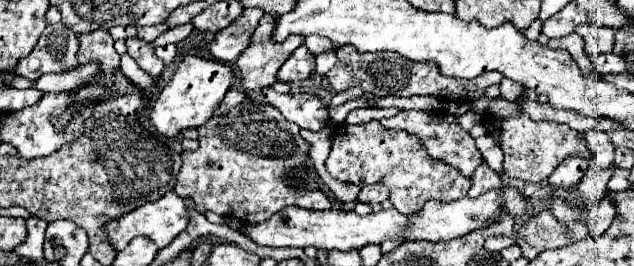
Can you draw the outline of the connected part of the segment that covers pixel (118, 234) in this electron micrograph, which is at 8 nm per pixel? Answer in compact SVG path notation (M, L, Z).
M168 192L158 202L146 202L144 206L132 210L130 214L122 216L120 220L108 222L106 232L116 250L124 250L136 236L146 236L146 238L154 240L160 248L166 248L182 230L186 230L188 220L190 220L190 216L188 216L188 208L186 208L184 200L178 194Z

